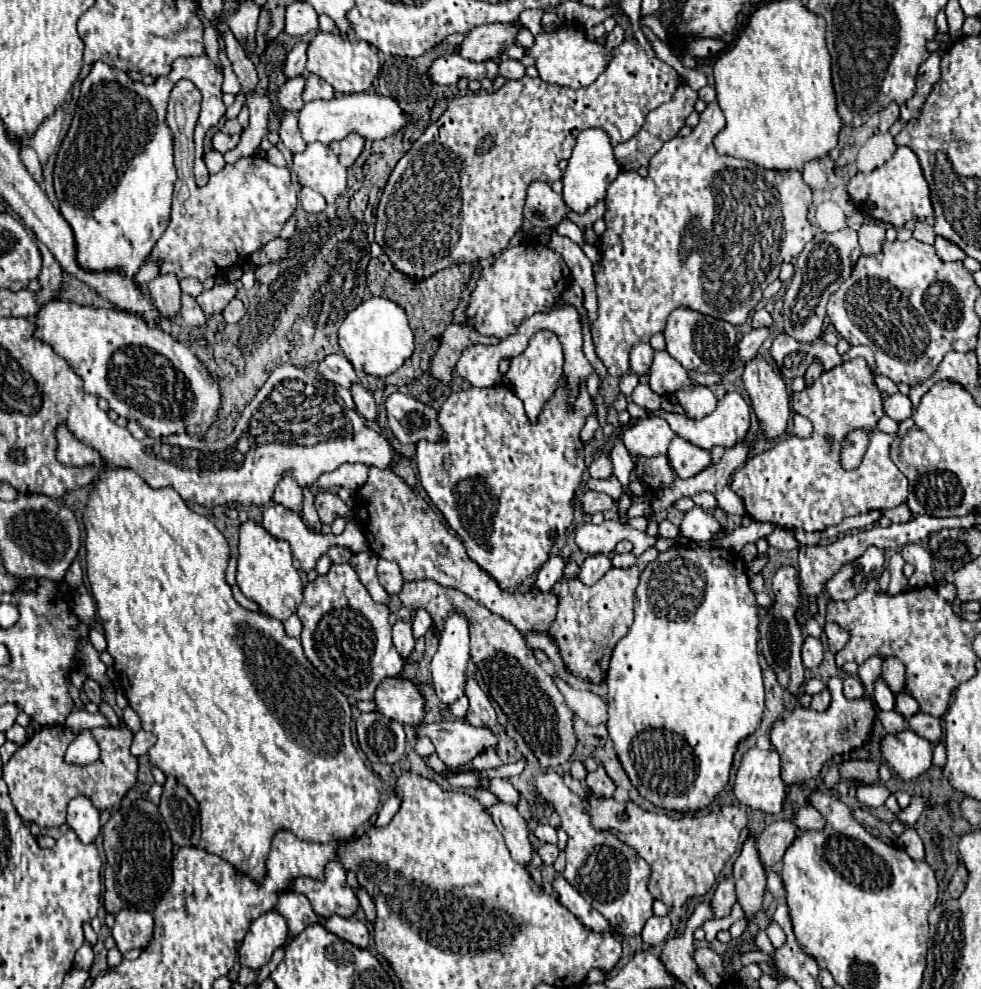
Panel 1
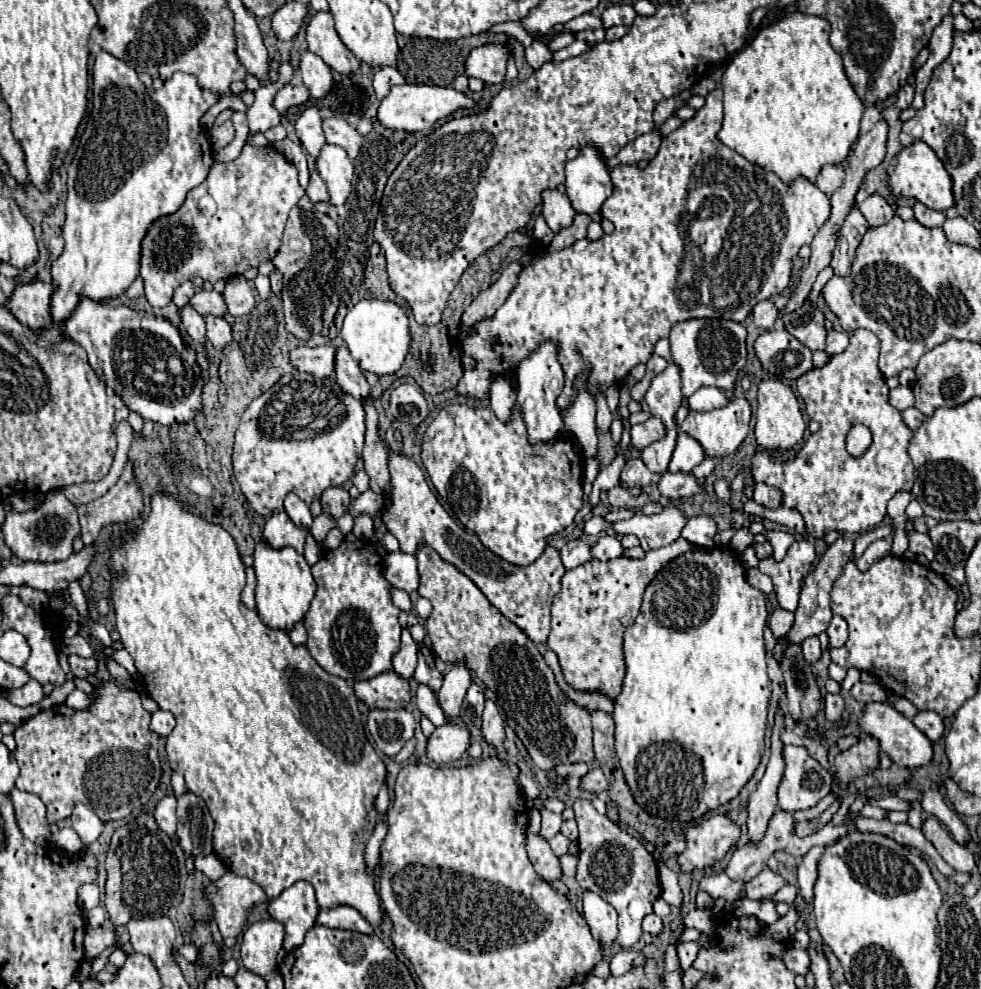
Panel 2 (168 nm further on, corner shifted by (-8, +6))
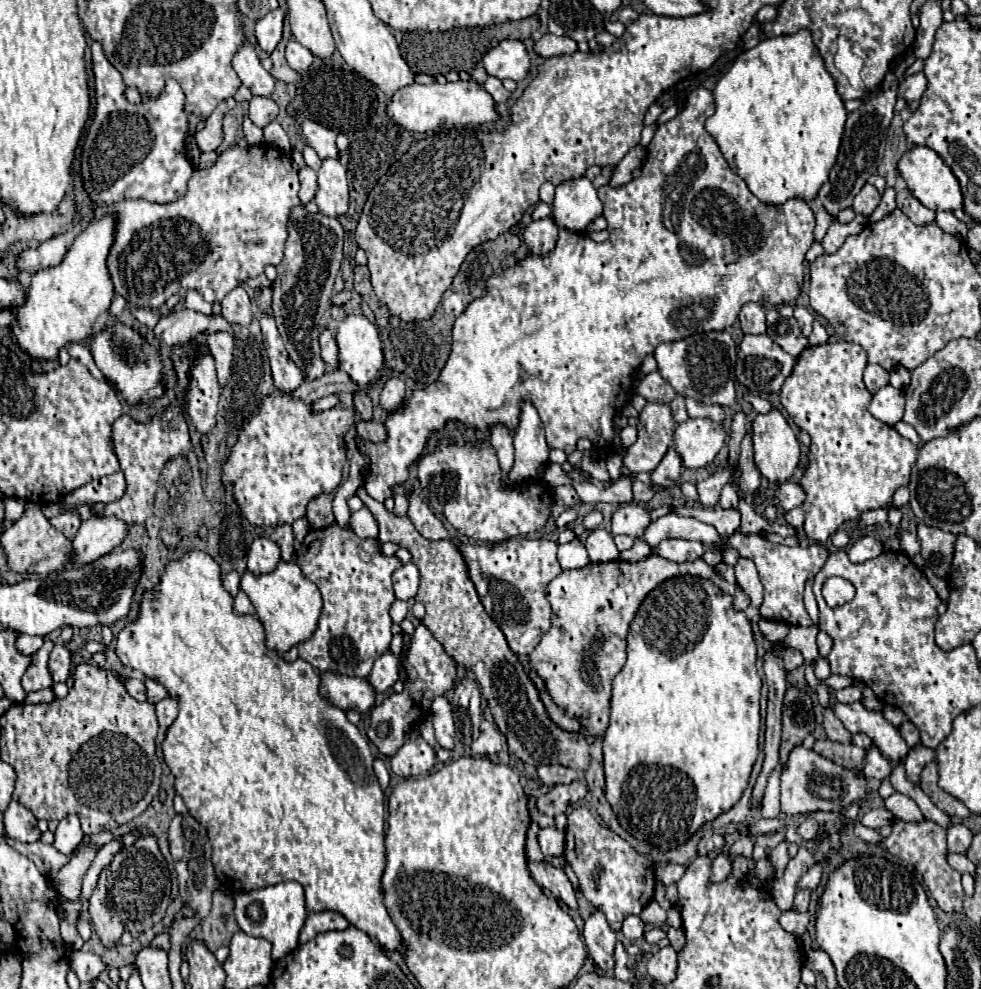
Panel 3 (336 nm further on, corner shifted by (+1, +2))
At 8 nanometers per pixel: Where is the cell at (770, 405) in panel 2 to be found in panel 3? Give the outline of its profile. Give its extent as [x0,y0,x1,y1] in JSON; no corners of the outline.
[752,408,800,482]

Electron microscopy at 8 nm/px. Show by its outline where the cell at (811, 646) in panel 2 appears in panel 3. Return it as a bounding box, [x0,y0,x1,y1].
[782,650,804,672]

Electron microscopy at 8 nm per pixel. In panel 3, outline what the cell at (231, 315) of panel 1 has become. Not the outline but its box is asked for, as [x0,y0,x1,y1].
[222,286,252,326]

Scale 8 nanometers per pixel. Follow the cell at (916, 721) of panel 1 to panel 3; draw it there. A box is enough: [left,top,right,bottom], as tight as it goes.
[900,722,920,748]

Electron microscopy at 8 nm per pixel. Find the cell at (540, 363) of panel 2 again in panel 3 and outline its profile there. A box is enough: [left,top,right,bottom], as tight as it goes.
[510,402,548,486]

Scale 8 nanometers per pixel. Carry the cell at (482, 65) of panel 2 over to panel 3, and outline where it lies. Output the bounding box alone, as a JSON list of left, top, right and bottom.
[480,40,532,82]

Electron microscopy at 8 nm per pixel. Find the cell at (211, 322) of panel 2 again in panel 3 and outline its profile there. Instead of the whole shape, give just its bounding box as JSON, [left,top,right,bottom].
[208,332,234,388]

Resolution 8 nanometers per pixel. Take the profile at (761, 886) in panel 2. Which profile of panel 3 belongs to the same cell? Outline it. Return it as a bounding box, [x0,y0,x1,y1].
[770,840,790,878]

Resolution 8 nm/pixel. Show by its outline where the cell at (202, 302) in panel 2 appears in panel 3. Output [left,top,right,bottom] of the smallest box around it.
[154,310,232,346]

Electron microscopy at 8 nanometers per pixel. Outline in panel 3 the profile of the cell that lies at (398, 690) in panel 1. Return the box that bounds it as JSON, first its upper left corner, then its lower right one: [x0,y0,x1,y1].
[320,670,374,712]

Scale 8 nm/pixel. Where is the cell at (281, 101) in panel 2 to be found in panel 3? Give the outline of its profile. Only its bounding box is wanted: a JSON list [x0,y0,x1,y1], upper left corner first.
[248,96,278,128]

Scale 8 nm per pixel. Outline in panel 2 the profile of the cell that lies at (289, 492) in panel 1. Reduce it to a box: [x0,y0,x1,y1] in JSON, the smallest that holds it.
[285,492,313,526]

